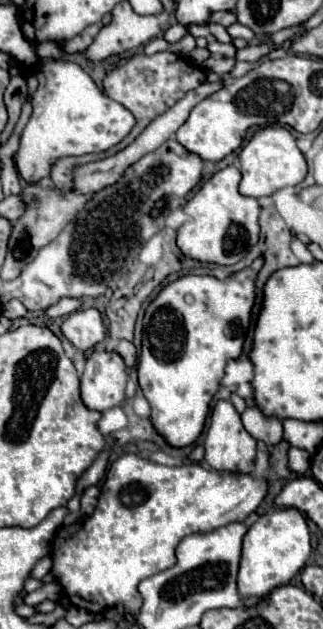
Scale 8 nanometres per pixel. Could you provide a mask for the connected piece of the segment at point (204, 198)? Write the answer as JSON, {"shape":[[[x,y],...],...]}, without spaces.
{"shape":[[[229,165],[221,171],[217,171],[209,178],[202,177],[197,189],[199,191],[189,193],[183,208],[177,208],[171,211],[165,218],[166,228],[173,227],[177,230],[176,242],[177,247],[181,249],[181,253],[185,257],[191,257],[195,261],[201,263],[217,263],[217,265],[235,265],[239,259],[243,259],[251,247],[257,243],[259,239],[259,203],[253,197],[245,197],[239,193],[239,181],[241,181],[241,173],[235,165]]]}

